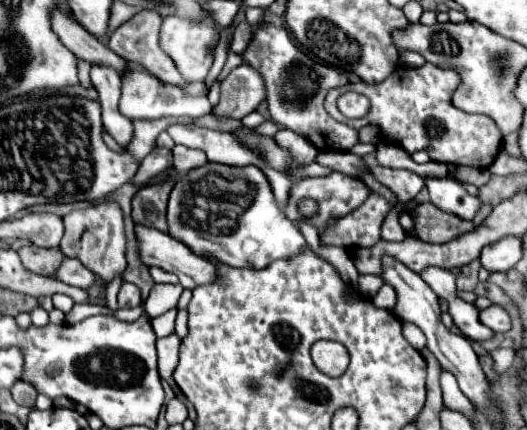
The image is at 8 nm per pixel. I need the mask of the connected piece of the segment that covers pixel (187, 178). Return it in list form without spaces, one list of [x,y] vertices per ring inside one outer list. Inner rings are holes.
[[[202,165],[190,173],[186,173],[180,181],[174,183],[170,201],[168,201],[168,235],[180,243],[184,243],[194,255],[204,257],[204,259],[216,259],[224,265],[236,267],[236,269],[266,269],[272,261],[278,259],[292,259],[294,255],[302,253],[306,247],[306,241],[302,237],[302,233],[290,223],[286,221],[282,209],[276,205],[274,195],[270,191],[270,185],[264,177],[264,173],[260,169],[250,167],[238,167],[238,169],[230,169],[228,165]],[[208,173],[216,173],[222,179],[230,179],[230,177],[238,177],[244,179],[248,185],[254,187],[252,191],[252,199],[248,201],[246,209],[236,217],[236,229],[228,235],[218,235],[218,233],[208,233],[206,229],[200,227],[200,221],[196,219],[196,225],[190,225],[190,213],[186,213],[184,209],[184,197],[190,195],[190,189],[196,181],[202,181]]]

